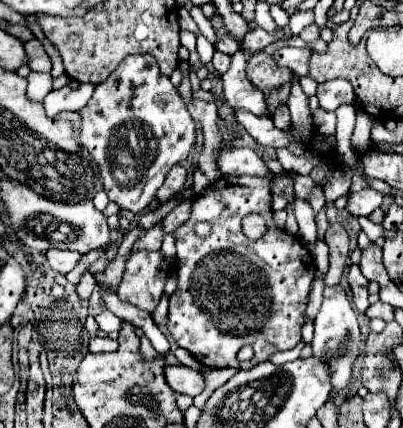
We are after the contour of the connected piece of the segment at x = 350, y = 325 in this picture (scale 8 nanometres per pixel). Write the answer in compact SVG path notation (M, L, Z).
M326 286L324 288L324 302L320 306L320 312L314 322L314 338L310 342L312 356L318 358L322 364L330 368L330 380L332 390L344 390L352 382L352 366L356 358L361 354L364 341L361 338L356 312L344 292L342 286Z

